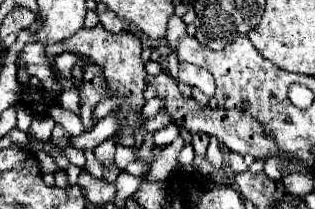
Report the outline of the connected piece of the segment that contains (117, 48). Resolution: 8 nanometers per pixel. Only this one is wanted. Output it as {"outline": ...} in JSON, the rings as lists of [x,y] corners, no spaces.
{"outline":[[[98,23],[92,29],[80,29],[76,35],[72,35],[70,39],[64,41],[64,47],[66,47],[66,51],[76,53],[76,55],[88,55],[94,63],[98,63],[104,69],[104,75],[112,87],[112,95],[114,97],[126,97],[126,101],[122,103],[122,107],[118,111],[118,115],[124,119],[122,129],[140,125],[142,117],[138,115],[138,111],[144,105],[142,93],[146,89],[146,83],[144,83],[146,69],[144,69],[144,63],[140,59],[140,51],[142,51],[140,39],[128,31],[110,33]]]}

